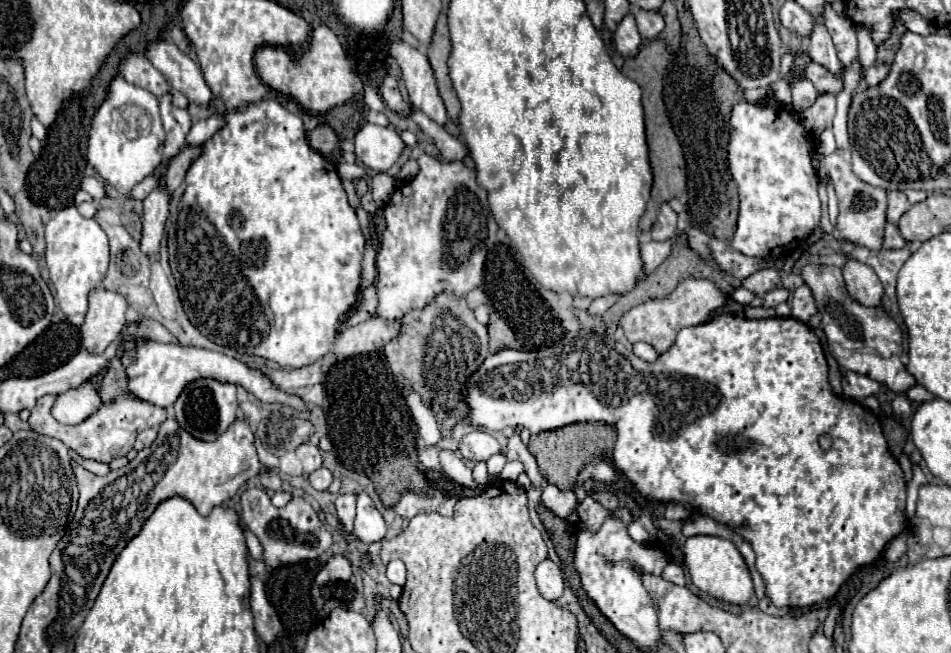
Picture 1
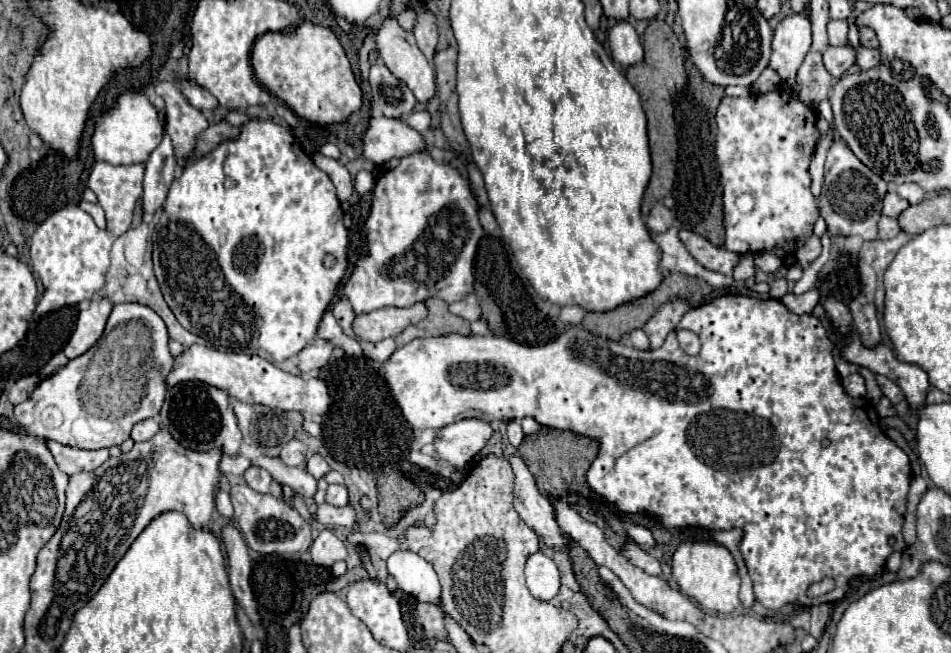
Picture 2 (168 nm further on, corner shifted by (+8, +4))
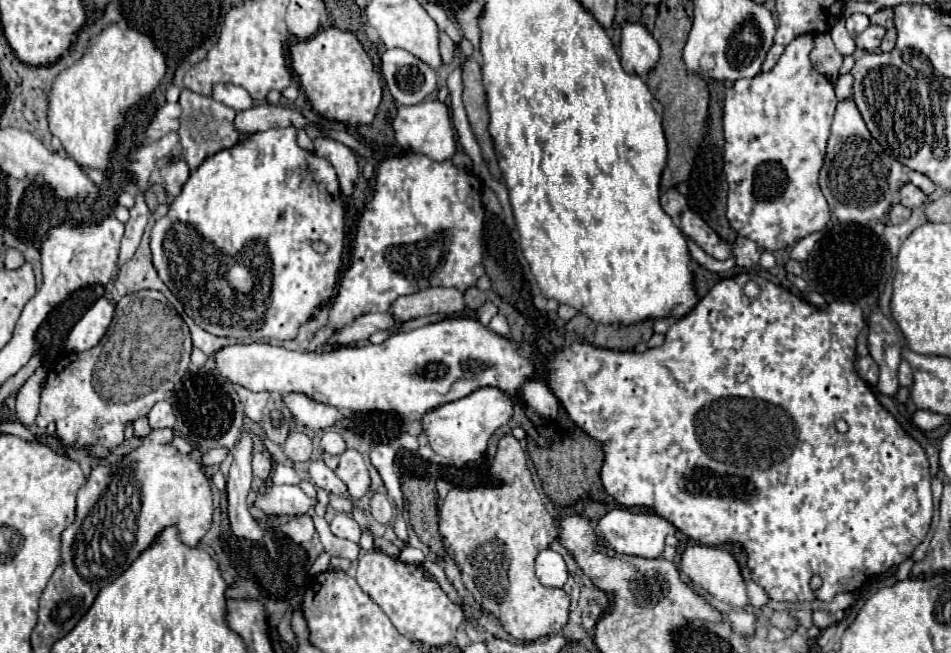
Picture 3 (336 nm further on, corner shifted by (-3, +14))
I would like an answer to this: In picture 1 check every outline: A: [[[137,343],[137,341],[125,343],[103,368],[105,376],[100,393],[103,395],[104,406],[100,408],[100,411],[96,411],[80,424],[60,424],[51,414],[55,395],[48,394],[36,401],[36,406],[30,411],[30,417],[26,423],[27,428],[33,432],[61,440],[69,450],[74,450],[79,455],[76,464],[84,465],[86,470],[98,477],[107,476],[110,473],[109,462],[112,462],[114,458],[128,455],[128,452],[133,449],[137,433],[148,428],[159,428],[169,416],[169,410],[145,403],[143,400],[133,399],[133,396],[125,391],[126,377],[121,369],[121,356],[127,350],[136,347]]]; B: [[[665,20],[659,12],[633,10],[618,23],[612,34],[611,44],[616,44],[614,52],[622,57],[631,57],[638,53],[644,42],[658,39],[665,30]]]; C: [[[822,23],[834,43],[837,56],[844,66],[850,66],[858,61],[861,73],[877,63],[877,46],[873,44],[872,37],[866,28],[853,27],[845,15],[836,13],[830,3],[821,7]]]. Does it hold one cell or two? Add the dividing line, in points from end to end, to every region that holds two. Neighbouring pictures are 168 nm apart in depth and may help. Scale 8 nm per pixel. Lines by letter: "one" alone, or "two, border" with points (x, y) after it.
A: two, border (79, 457), (93, 459), (108, 465)
B: two, border (633, 11), (637, 32), (644, 41)
C: two, border (855, 27), (858, 45), (857, 60)

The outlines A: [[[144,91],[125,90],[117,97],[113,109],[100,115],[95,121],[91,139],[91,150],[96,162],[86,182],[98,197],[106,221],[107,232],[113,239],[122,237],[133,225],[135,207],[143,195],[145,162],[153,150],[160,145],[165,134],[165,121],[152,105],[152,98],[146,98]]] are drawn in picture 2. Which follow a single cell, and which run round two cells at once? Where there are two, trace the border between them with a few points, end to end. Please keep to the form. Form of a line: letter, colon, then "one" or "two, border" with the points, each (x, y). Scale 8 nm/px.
A: two, border (96, 161), (102, 160), (112, 164), (129, 164), (139, 161), (144, 163)

